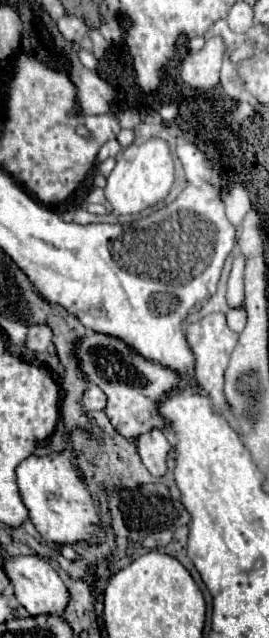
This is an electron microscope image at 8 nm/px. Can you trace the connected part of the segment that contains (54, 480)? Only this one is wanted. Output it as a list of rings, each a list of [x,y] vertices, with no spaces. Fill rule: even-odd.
[[[68,446],[62,452],[54,452],[54,454],[46,454],[46,456],[32,454],[16,468],[20,496],[30,512],[30,520],[48,544],[76,544],[76,542],[100,544],[106,540],[106,534],[102,532],[102,526],[100,526],[100,508],[86,488],[86,480],[84,480],[82,470],[76,464],[72,464],[74,456],[78,456],[78,452]]]

